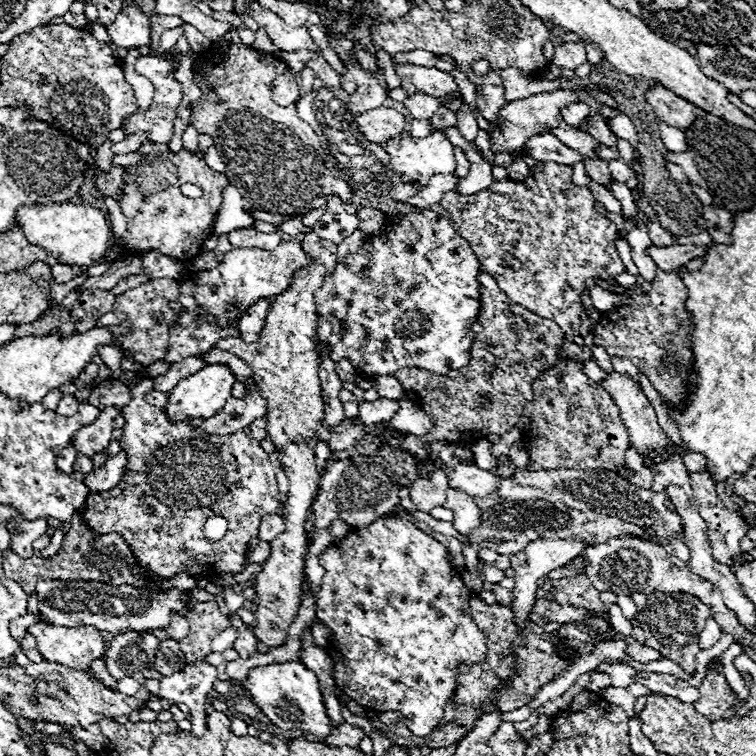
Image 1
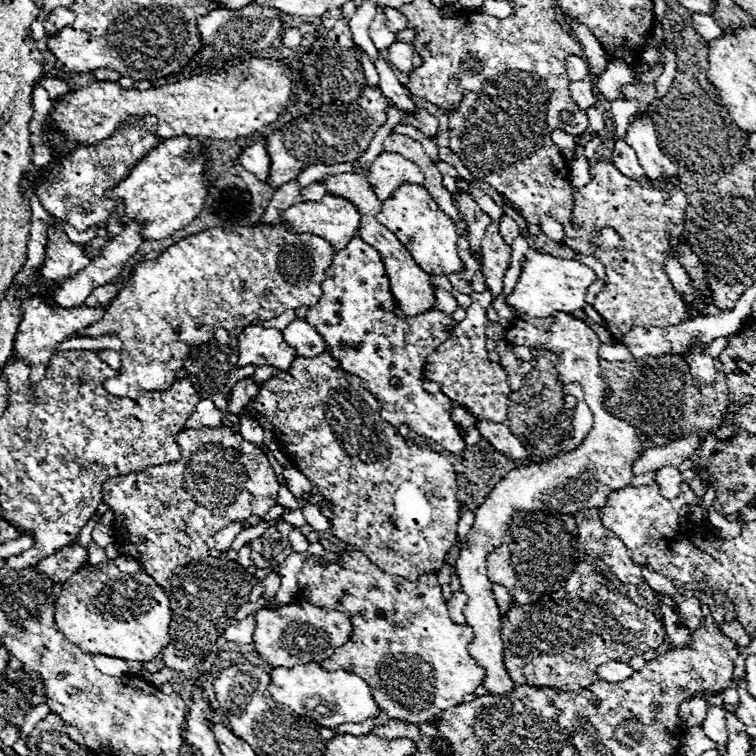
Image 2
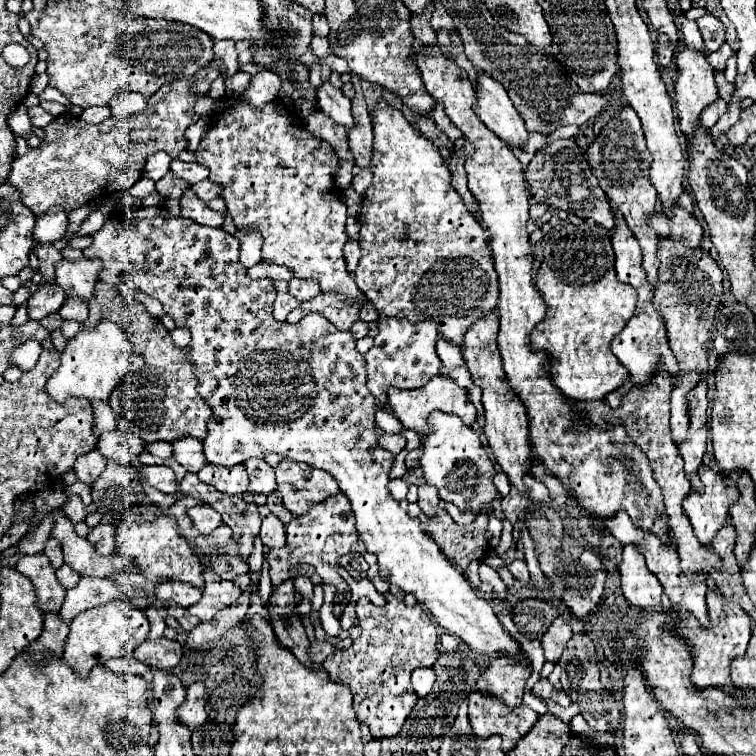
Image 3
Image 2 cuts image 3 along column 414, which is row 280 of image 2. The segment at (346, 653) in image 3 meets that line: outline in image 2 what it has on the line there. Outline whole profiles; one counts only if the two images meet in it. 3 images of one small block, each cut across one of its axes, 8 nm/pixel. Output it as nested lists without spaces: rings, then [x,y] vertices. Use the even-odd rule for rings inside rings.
[[[596,162],[590,168],[592,180],[586,186],[574,190],[574,206],[572,210],[572,226],[585,237],[574,238],[578,252],[588,252],[596,260],[606,266],[606,286],[596,294],[594,308],[602,314],[602,318],[612,324],[620,334],[626,334],[632,326],[674,326],[684,320],[690,320],[690,308],[684,306],[684,300],[672,288],[666,272],[664,260],[670,252],[666,236],[674,238],[674,246],[678,248],[680,262],[686,272],[694,280],[694,286],[706,298],[708,304],[708,288],[704,282],[704,268],[698,266],[698,256],[682,244],[684,230],[684,210],[686,196],[678,186],[660,188],[650,180],[634,182],[618,172],[614,164]],[[602,228],[614,228],[620,236],[620,246],[614,250],[600,250],[590,244],[590,236]]]

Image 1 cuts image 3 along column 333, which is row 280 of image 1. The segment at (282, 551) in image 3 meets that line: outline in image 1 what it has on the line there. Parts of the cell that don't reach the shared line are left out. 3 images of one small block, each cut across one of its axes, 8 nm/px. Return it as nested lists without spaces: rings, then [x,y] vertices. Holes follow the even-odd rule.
[[[536,160],[536,166],[530,168],[530,178],[524,182],[500,180],[478,194],[466,196],[458,192],[446,192],[440,204],[448,210],[452,222],[456,224],[454,228],[470,242],[480,264],[490,276],[494,276],[502,292],[506,292],[510,300],[528,308],[530,312],[554,320],[566,336],[578,336],[582,330],[580,312],[584,280],[592,276],[604,278],[626,272],[626,266],[622,264],[616,250],[616,224],[594,210],[596,198],[588,186],[578,186],[572,182],[572,166]]]

